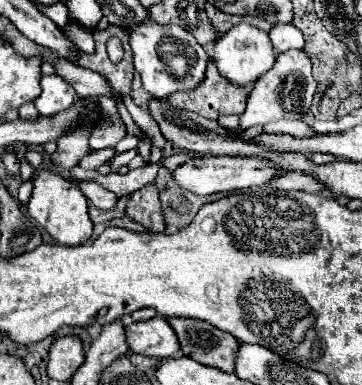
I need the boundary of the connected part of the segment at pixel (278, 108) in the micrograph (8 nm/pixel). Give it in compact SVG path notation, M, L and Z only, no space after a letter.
M290 50L276 56L274 66L258 80L254 90L248 96L246 110L240 116L240 130L250 126L264 126L274 120L302 120L310 112L312 96L316 92L316 80L312 78L312 62L302 50Z

